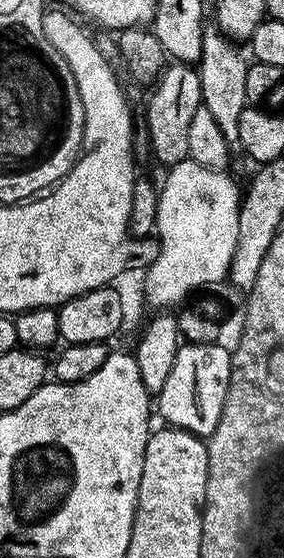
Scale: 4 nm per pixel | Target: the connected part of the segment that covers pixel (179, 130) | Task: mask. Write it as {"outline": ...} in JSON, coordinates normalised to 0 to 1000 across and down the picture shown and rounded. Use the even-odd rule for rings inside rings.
{"outline":[[[592,111],[528,165],[532,179],[518,185],[518,246],[532,253],[532,271],[546,276],[549,289],[577,292],[577,301],[599,303],[665,281],[665,224],[694,195],[715,188],[701,129],[669,113]]]}

